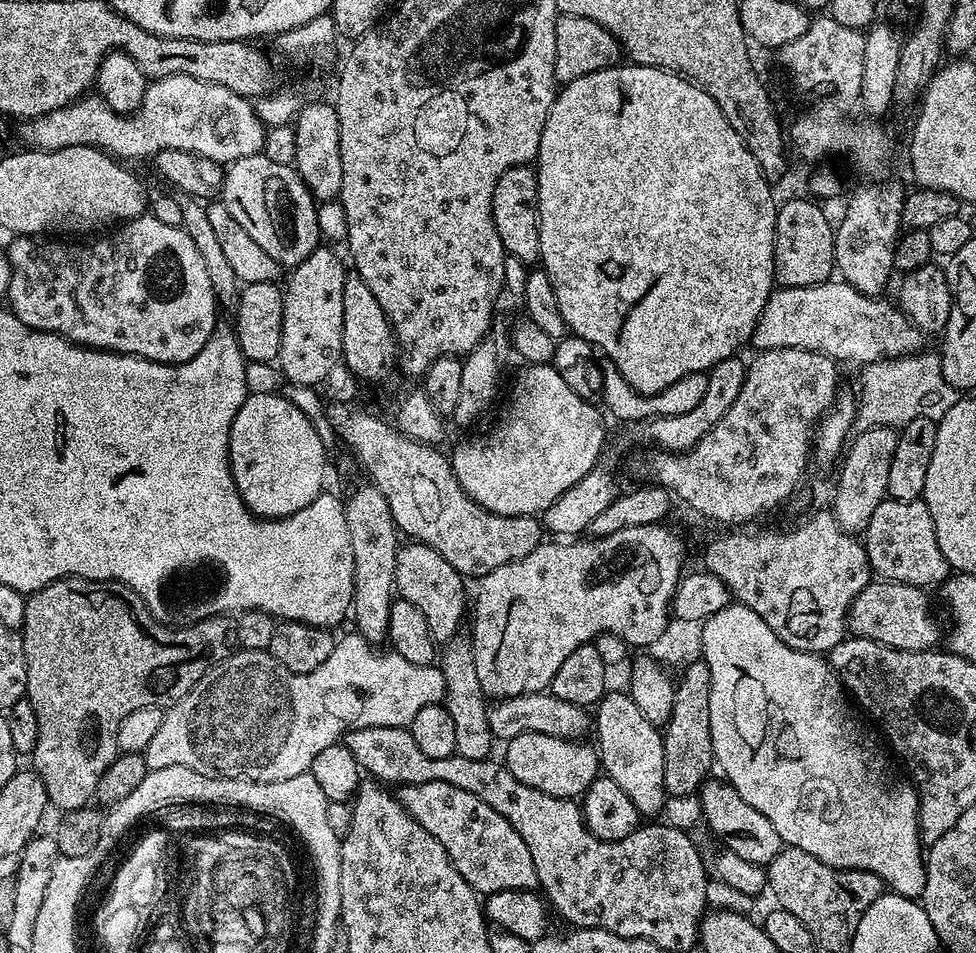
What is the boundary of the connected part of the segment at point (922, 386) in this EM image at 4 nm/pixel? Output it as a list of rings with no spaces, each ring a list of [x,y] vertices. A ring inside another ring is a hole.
[[[909,354],[894,356],[887,360],[875,360],[872,364],[863,365],[860,376],[860,408],[855,409],[854,420],[861,429],[872,427],[888,427],[899,429],[908,424],[916,416],[929,416],[939,421],[954,406],[958,399],[958,390],[950,386],[940,373],[940,362],[935,355]]]

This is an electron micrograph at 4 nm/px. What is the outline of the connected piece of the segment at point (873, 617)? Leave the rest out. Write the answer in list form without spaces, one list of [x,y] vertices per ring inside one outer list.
[[[872,580],[852,600],[847,629],[859,639],[878,641],[908,652],[929,651],[937,644],[940,630],[925,592],[919,585]]]

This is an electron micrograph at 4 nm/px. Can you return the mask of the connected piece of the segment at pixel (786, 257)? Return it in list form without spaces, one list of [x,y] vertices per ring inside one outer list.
[[[815,199],[788,200],[781,203],[776,209],[776,237],[774,238],[774,258],[772,259],[772,274],[777,285],[786,288],[797,288],[798,286],[814,286],[823,284],[834,272],[834,246],[832,237],[834,235],[833,221],[828,221],[828,216],[819,208],[821,205]]]

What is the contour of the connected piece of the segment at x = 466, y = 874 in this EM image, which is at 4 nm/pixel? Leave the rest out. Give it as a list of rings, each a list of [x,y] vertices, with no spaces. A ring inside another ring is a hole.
[[[437,780],[406,784],[399,792],[400,805],[440,843],[458,874],[462,874],[462,878],[477,893],[501,892],[507,888],[540,888],[526,842],[522,842],[518,830],[514,830],[502,814],[486,806],[486,802],[466,790],[458,790],[458,786]]]

